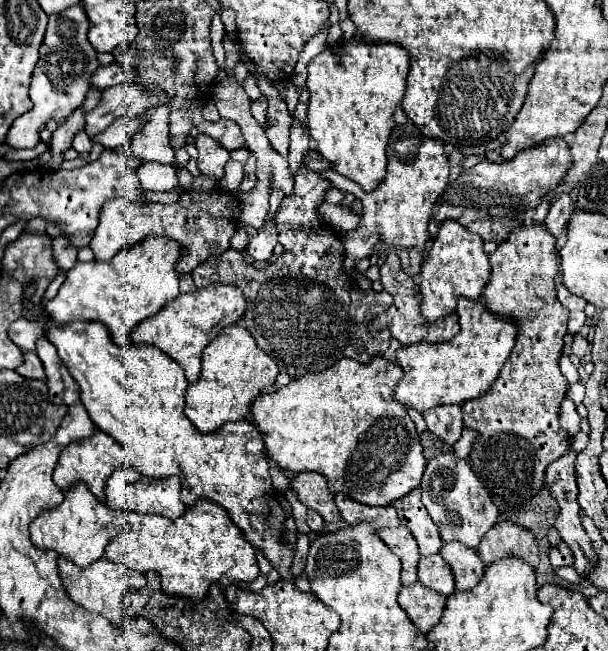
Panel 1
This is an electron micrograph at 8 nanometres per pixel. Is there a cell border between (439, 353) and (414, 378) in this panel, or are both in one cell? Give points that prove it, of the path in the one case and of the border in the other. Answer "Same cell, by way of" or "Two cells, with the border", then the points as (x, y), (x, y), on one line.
Same cell, by way of (427, 364)

